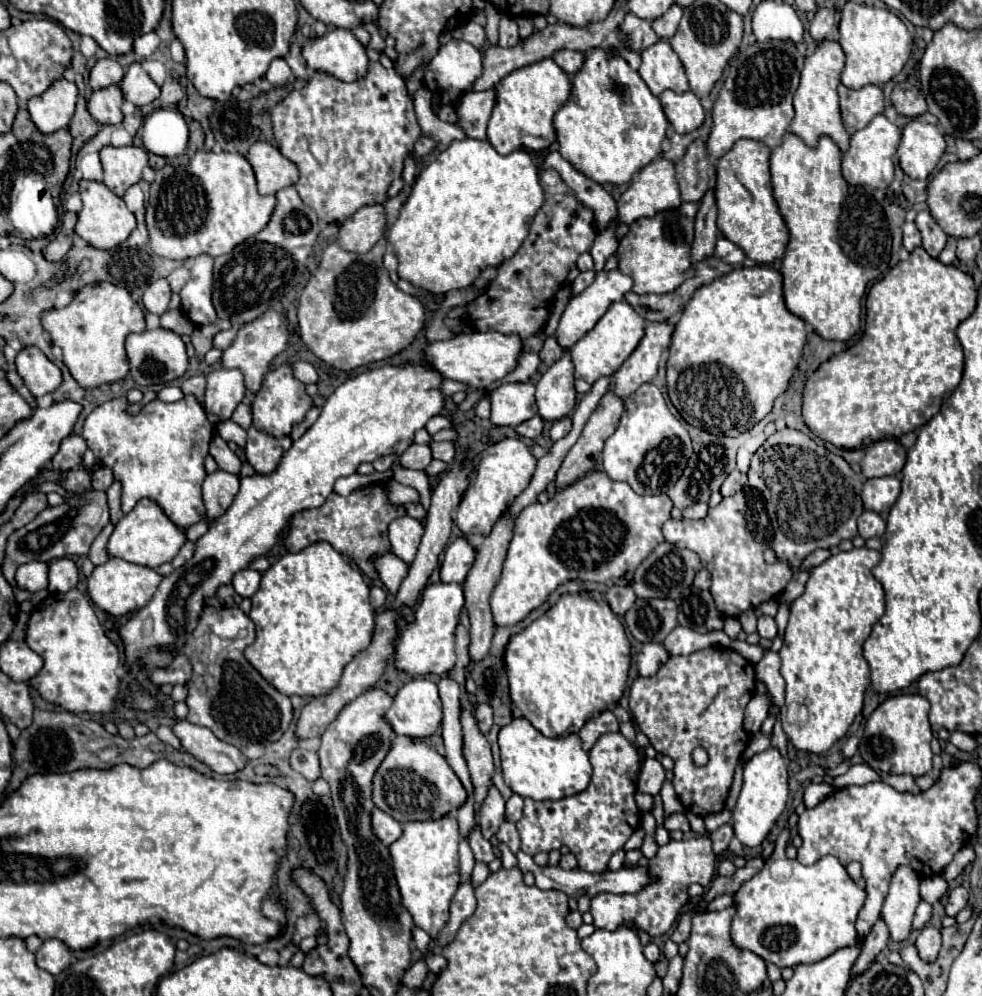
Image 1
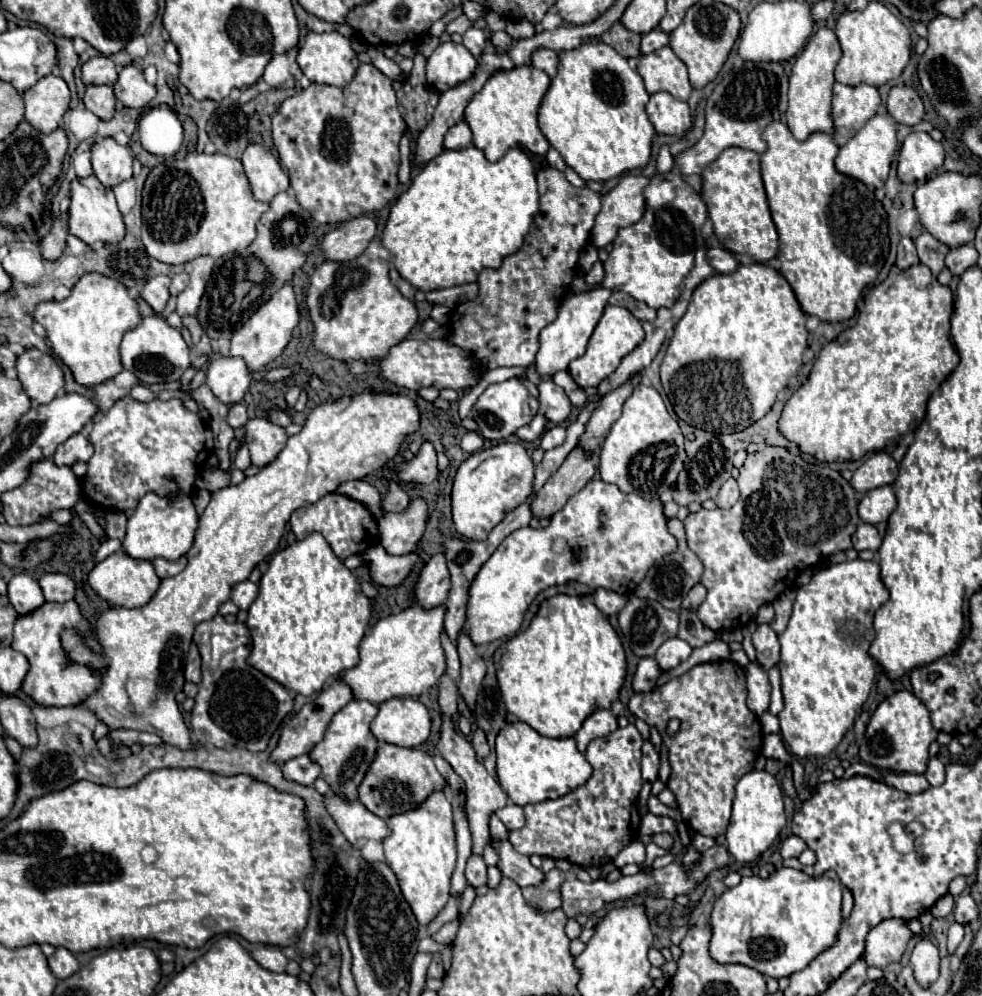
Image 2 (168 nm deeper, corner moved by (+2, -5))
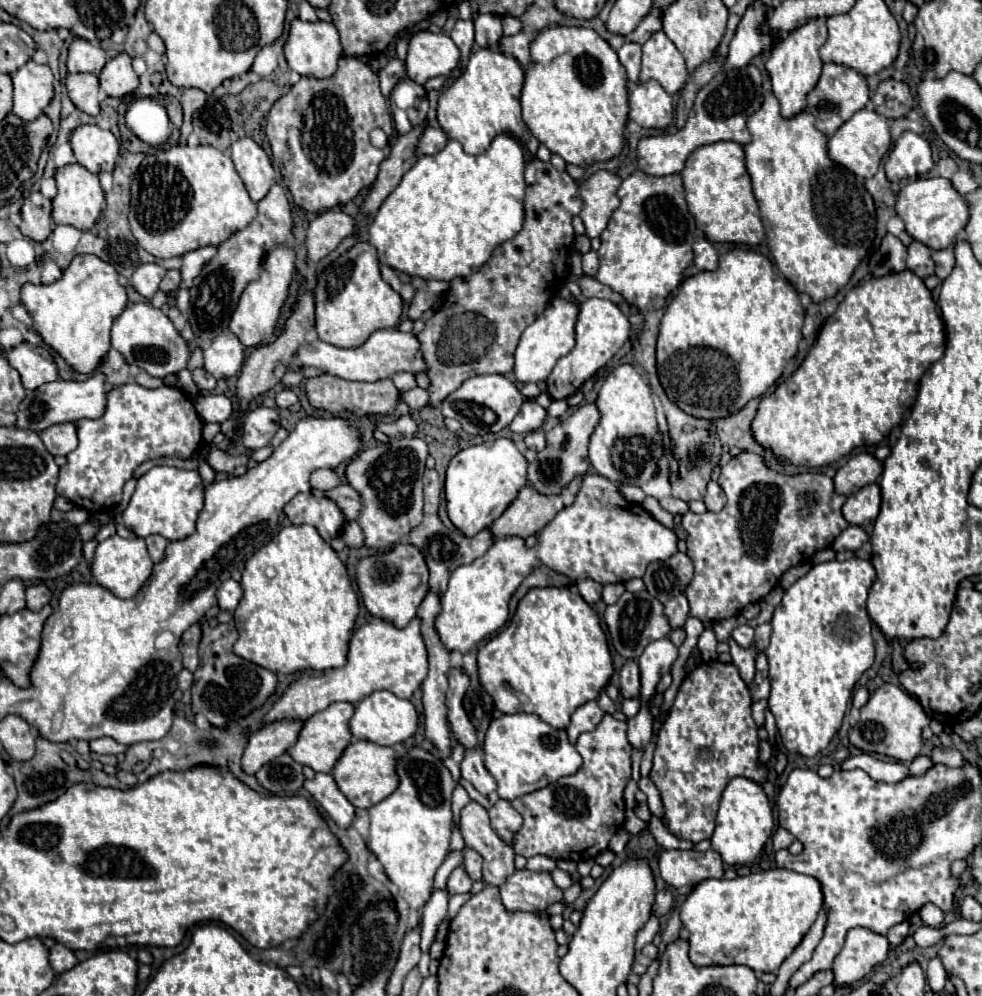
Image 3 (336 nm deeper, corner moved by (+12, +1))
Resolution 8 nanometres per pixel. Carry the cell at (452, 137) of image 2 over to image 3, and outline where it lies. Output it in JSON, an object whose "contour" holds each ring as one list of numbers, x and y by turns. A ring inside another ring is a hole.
{"contour":[[428,127,418,143,418,155,434,155,442,151,448,143,446,133,440,127]]}

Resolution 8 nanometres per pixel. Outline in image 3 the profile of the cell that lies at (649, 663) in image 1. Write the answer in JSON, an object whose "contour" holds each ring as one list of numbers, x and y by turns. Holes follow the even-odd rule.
{"contour":[[626,661,620,671,620,693,622,697,640,695,640,669,636,661]]}

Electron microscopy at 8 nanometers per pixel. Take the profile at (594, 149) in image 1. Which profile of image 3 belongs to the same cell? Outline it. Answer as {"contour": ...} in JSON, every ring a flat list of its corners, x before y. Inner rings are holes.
{"contour":[[548,27,542,29,530,47,532,61,526,67,526,81,522,89,522,119,536,139,560,155,570,165,592,165,596,161,608,161,618,157,626,143,626,121,630,113,628,105,628,81,626,69,618,61,616,51,592,29,582,27]]}

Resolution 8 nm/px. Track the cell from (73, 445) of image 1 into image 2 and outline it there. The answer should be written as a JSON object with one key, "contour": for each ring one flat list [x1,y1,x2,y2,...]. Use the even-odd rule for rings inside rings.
{"contour":[[76,433,56,449,52,461,56,465,68,465,70,467,76,461,88,461,92,457,92,453,94,453,94,449,92,449,90,441,84,435]]}

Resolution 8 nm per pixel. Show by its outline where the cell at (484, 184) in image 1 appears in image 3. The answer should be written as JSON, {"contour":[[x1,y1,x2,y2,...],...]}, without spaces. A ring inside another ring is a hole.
{"contour":[[498,135,490,149,482,155,468,155,454,139,436,153,422,155,416,165,402,177,400,185,384,199,374,221,368,227,370,243,378,249,378,259,396,271,410,277,452,281,478,271,490,253,510,237,514,237,524,223,524,153,518,141,510,135]]}

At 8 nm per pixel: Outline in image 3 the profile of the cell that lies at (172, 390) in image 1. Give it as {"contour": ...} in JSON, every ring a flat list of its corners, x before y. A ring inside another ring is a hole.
{"contour":[[198,395,194,407,204,423,222,423,232,415,232,401,226,395]]}

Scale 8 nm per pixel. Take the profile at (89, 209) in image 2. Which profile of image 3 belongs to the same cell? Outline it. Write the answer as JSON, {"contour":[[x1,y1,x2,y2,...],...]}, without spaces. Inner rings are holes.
{"contour":[[74,163,56,171,58,195,52,199,52,219,56,225,72,225,80,231,88,231,96,225,102,207,104,207,104,191,100,187,98,175,92,175,86,167]]}

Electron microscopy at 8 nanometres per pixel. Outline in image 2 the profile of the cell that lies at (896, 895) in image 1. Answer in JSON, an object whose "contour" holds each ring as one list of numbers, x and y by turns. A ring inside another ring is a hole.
{"contour":[[886,919,868,933,862,959,866,961,868,967,878,969,890,963,898,963,910,939,912,933,902,919]]}

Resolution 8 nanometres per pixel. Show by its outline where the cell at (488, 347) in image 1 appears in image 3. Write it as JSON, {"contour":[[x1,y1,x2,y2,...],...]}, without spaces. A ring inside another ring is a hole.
{"contour":[[380,329,374,331,368,341,356,349,340,349,334,347,330,343,324,343,320,339,312,341,312,343,304,343,300,345,300,349,296,351,296,359,302,365,312,365,318,367,322,371,326,371,328,375,336,375,348,381,380,381,380,379,392,379,396,373,406,371,412,375,418,373,428,373,428,365,426,359,422,357,422,349,420,349,420,341,414,333,402,333,398,329]]}

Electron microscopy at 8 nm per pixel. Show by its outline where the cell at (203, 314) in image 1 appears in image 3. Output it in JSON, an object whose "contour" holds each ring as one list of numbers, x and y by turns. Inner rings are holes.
{"contour":[[200,247,196,251,190,251,182,255,182,283,180,289,190,289,194,277,202,271,202,267,216,255,216,247]]}

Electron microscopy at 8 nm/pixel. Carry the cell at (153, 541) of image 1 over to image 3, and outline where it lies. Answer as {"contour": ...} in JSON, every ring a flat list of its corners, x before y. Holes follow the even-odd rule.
{"contour":[[152,467,136,483,130,505,122,513,122,523,136,535,162,535,168,541,180,541,196,531,196,519,204,505,204,487,198,471,182,471,176,467]]}

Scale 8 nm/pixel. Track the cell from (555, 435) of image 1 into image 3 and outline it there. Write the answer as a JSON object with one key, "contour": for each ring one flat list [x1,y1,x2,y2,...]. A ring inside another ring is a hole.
{"contour":[[538,429,538,431,532,431,532,433,528,433,528,435,526,435,524,443,526,443,526,447,528,447,528,449,542,451,542,449,546,447,546,433,544,433,542,429]]}

